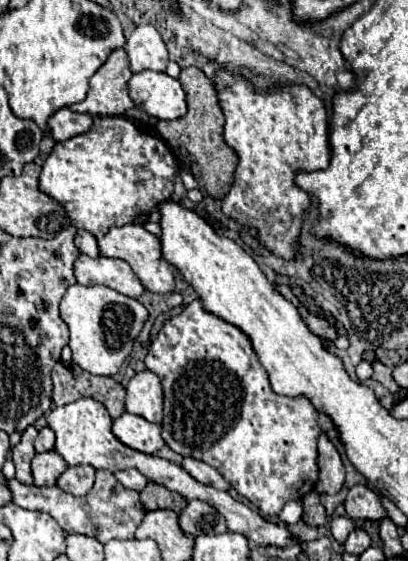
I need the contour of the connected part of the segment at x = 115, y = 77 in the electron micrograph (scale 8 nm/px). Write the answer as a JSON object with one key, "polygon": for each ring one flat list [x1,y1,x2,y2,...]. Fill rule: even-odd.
{"polygon":[[115,49,103,67,91,77,91,87,81,103,71,105,75,113,89,113,91,117,113,117,123,115,133,107,127,95,127,81,131,77,129,59,125,49]]}

